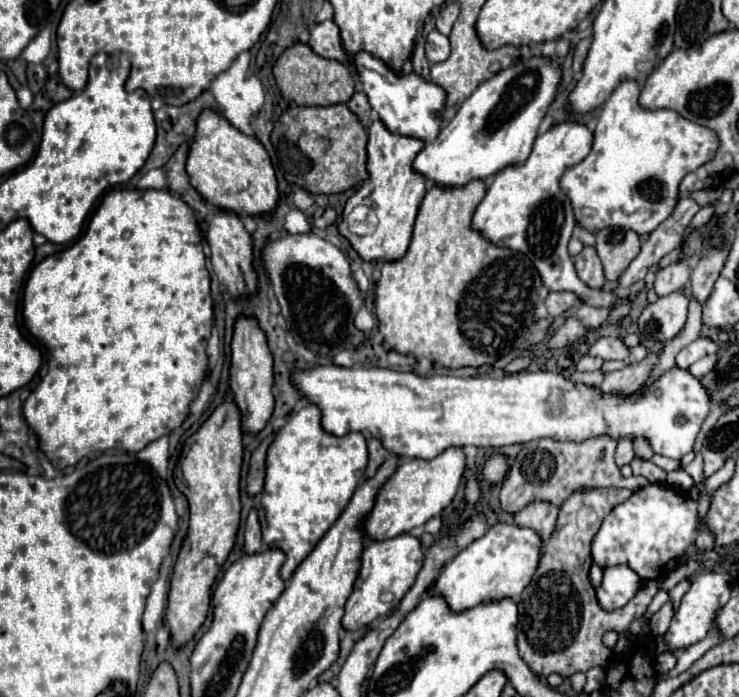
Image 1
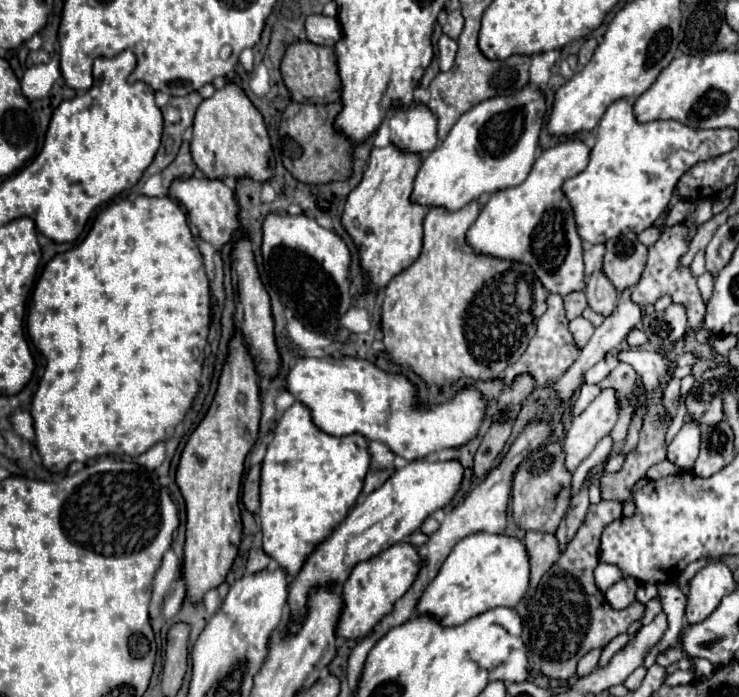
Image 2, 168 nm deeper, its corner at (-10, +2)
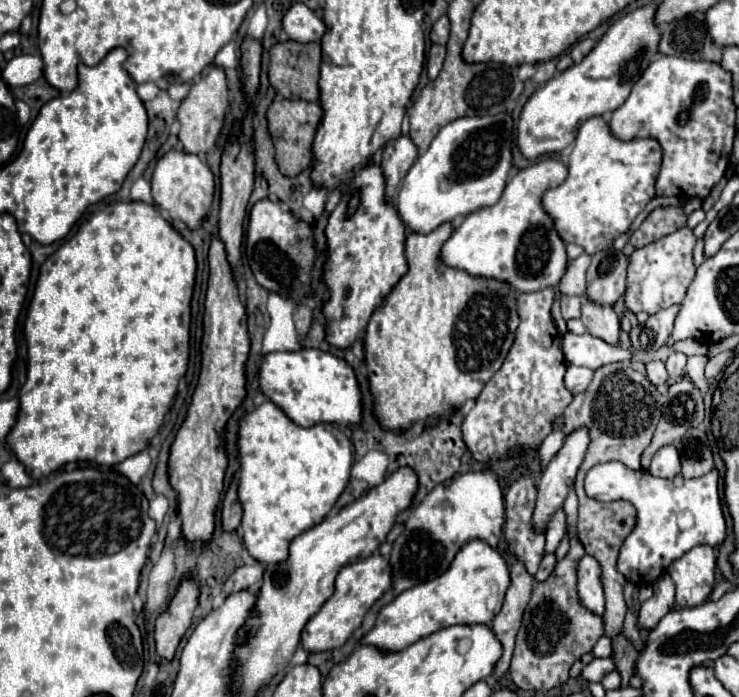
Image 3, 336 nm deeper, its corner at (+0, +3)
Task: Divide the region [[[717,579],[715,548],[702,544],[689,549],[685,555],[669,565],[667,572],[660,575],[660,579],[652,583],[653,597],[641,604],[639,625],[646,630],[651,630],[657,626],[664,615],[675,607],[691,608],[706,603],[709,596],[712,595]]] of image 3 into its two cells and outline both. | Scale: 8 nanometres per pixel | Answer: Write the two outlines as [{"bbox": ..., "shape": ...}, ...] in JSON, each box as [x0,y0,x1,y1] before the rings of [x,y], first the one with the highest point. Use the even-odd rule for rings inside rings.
[{"bbox":[667,545,718,608],"shape":[[[696,545],[673,561],[667,572],[675,582],[676,608],[691,608],[706,603],[718,579],[715,548]]]},{"bbox":[639,572,676,630],"shape":[[[668,572],[660,575],[660,579],[652,583],[652,588],[653,597],[642,603],[639,610],[639,625],[646,630],[656,627],[660,619],[676,606],[676,586]]]}]

